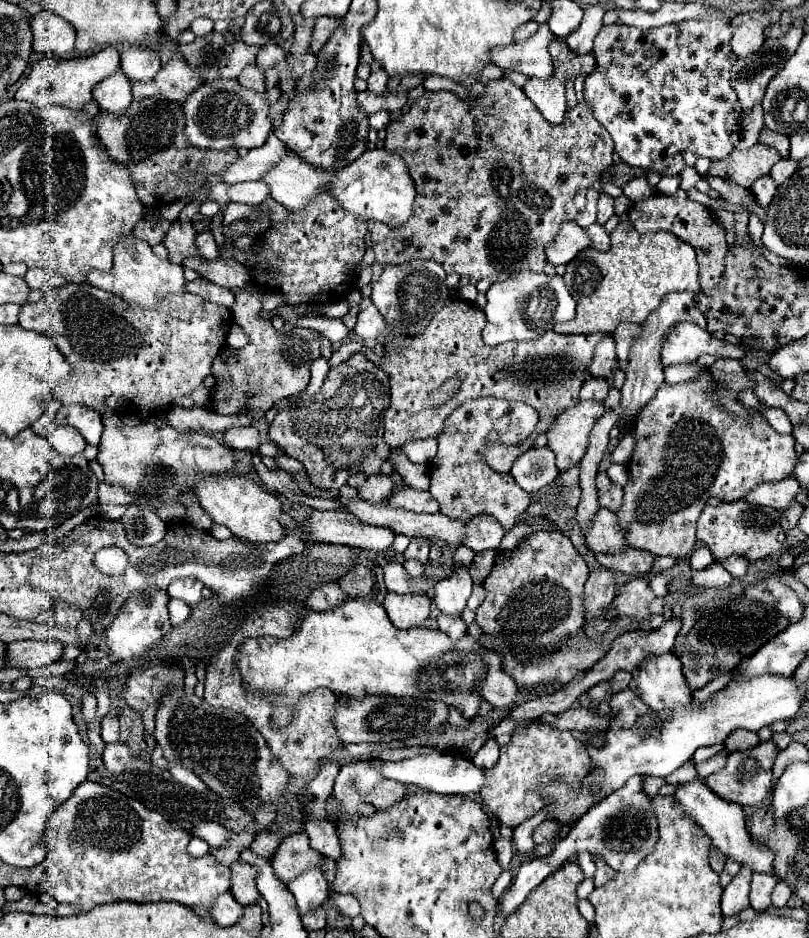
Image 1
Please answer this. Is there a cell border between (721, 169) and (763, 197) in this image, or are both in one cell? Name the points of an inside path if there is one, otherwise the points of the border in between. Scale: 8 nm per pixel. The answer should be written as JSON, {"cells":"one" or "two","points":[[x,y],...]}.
{"cells":"two","points":[[750,189],[753,186],[753,183],[755,183],[755,181],[759,179],[759,177],[764,177],[765,175],[769,174]]}

